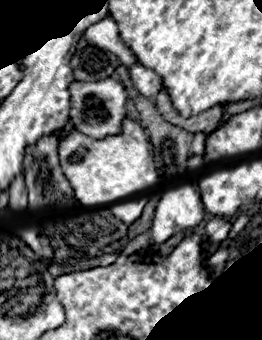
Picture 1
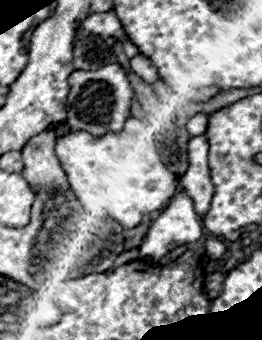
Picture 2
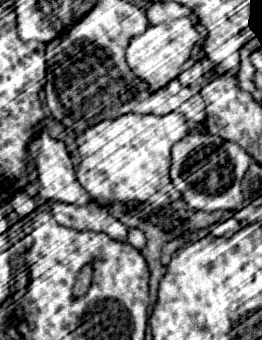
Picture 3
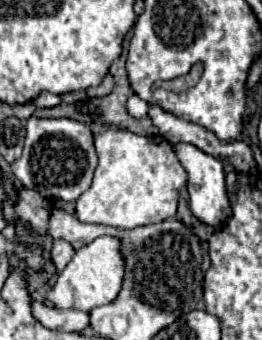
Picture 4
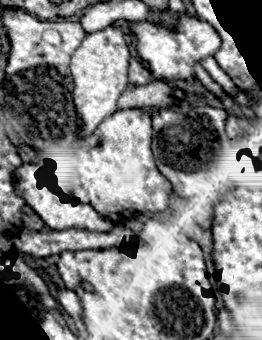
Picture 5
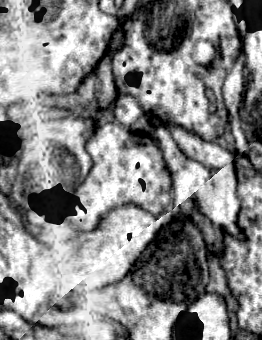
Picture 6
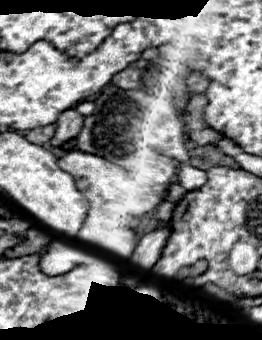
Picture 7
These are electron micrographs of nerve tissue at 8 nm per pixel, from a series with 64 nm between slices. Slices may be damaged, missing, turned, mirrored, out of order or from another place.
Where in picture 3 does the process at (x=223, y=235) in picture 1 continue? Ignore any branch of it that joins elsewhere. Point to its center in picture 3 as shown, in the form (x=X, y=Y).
(x=23, y=204)

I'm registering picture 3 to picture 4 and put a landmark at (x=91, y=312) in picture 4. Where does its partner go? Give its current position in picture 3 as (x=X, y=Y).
(x=150, y=24)

